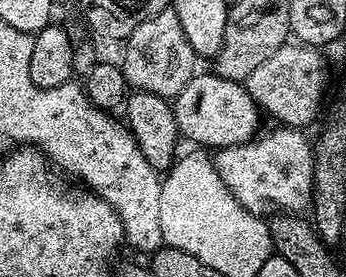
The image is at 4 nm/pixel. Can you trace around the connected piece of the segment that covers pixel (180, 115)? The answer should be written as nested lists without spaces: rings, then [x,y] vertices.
[[[213,71],[196,72],[194,77],[181,87],[181,91],[173,98],[175,118],[180,138],[184,142],[192,141],[192,146],[208,145],[211,151],[243,145],[252,140],[260,132],[259,105],[252,100],[246,84],[238,81],[224,81]]]

